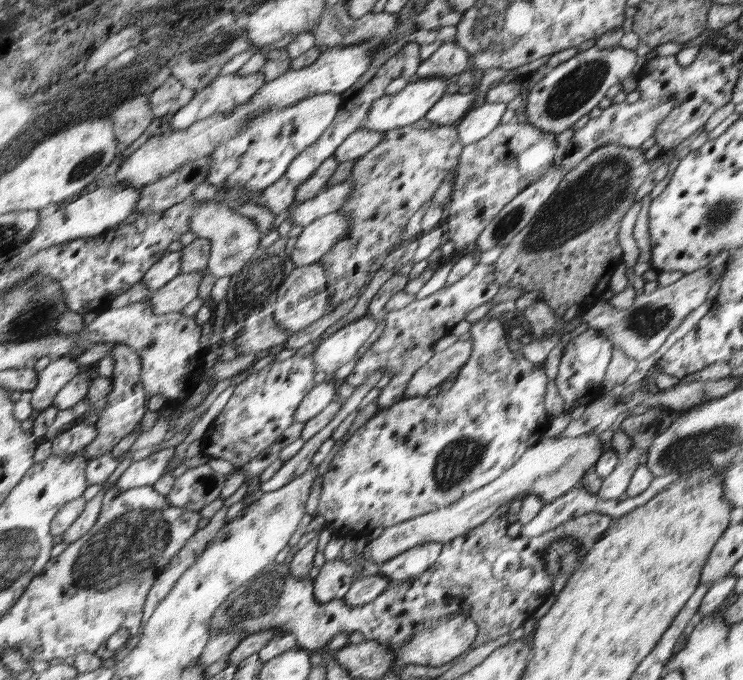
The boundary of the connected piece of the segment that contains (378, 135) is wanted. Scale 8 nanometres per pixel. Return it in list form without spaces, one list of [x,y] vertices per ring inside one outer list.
[[[360,128],[356,132],[352,132],[338,148],[333,152],[332,156],[338,159],[338,164],[352,159],[365,156],[376,144],[380,144],[384,140],[384,131],[376,131]]]

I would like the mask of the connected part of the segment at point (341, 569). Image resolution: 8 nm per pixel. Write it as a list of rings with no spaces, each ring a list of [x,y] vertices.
[[[341,556],[335,560],[325,561],[314,578],[314,599],[328,603],[335,598],[344,598],[358,578],[354,566],[350,566]]]

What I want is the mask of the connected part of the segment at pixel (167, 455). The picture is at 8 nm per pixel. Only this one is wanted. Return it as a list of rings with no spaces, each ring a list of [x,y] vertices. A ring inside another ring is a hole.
[[[163,448],[141,461],[133,462],[118,480],[120,489],[125,492],[146,485],[154,486],[164,476],[164,470],[174,456],[174,449]]]

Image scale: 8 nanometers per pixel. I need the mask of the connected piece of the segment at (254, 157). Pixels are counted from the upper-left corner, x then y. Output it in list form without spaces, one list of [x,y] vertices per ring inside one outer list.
[[[316,94],[296,102],[292,107],[274,109],[255,119],[250,126],[240,131],[238,136],[210,154],[214,166],[208,170],[208,182],[224,188],[246,188],[255,192],[271,187],[288,170],[290,163],[312,143],[322,138],[340,112],[341,94]]]

